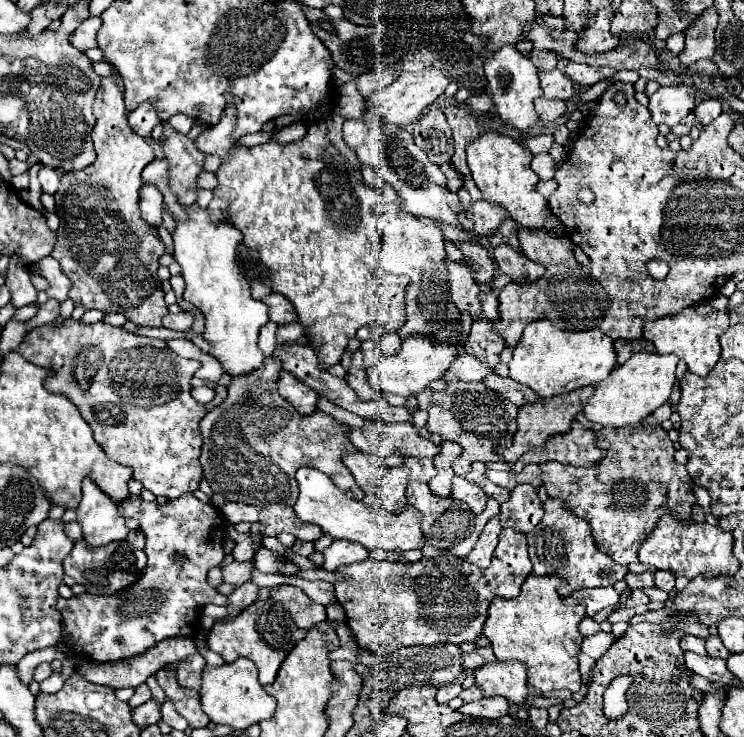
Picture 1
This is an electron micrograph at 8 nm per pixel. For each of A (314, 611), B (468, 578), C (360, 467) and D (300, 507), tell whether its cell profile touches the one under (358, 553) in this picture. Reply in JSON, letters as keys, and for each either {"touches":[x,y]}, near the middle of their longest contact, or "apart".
{"A":"apart","B":{"touches":[351,563]},"C":"apart","D":{"touches":[353,541]}}

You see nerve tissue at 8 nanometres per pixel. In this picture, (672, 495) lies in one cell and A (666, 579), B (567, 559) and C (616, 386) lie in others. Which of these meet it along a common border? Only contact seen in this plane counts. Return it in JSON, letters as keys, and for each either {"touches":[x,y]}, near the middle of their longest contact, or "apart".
{"A":"apart","B":{"touches":[590,528]},"C":{"touches":[621,427]}}

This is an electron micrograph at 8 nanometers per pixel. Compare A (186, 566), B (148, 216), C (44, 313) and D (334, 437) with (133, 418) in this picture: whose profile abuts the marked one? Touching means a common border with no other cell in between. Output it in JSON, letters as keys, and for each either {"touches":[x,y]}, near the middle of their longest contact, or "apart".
{"A":{"touches":[180,495]},"B":"apart","C":{"touches":[41,325]},"D":{"touches":[202,444]}}

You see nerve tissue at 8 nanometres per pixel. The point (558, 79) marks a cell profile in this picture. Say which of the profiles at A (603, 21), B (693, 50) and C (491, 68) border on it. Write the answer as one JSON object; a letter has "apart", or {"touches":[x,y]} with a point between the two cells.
{"A":"apart","B":"apart","C":{"touches":[539,84]}}

